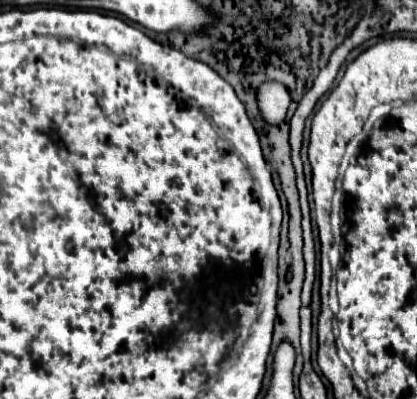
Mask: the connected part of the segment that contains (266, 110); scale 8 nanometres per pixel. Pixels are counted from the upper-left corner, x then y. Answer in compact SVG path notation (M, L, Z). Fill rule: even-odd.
M276 81L264 83L258 89L258 105L260 105L262 117L268 123L278 125L286 117L286 111L290 105L290 93L282 83L276 83Z

